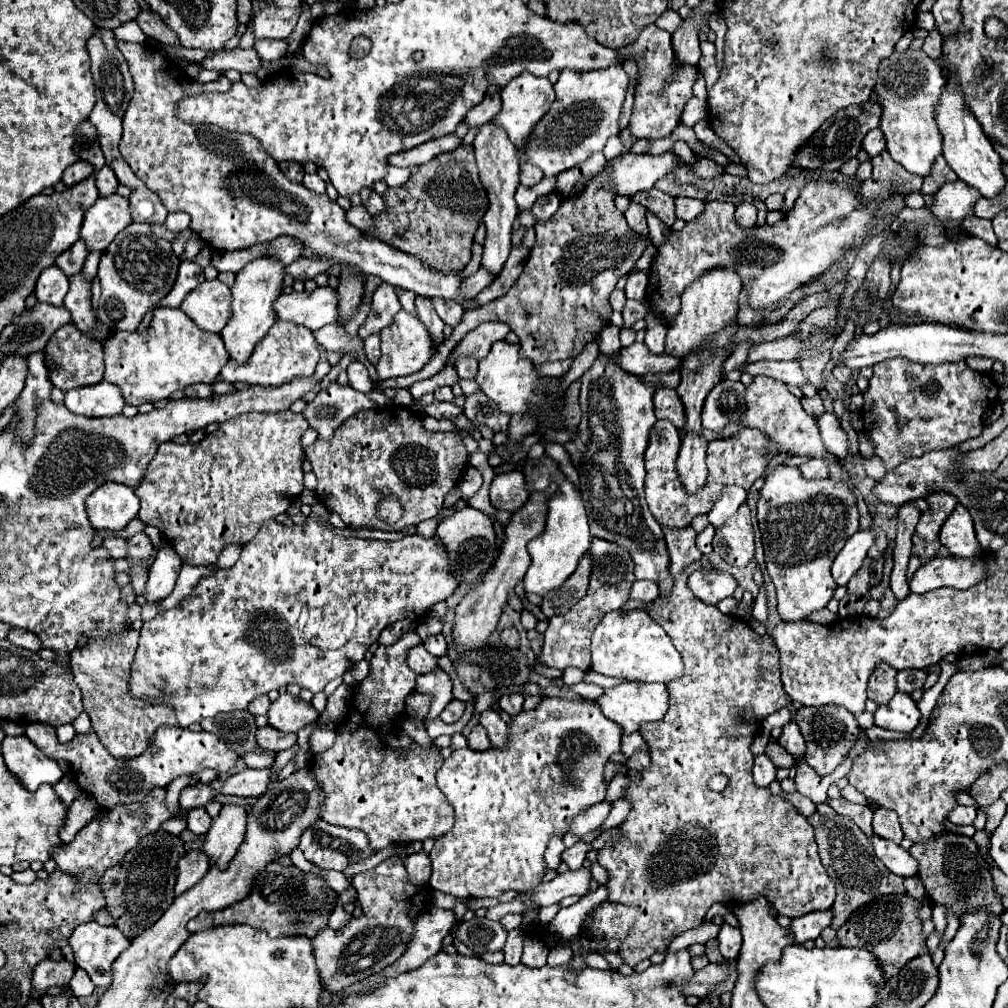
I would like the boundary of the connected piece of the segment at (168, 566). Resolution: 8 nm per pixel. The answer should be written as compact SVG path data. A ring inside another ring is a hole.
M162 546L158 550L156 560L148 572L148 582L144 590L146 602L160 602L174 590L174 582L178 578L180 566L182 566L182 560L174 552L174 548Z

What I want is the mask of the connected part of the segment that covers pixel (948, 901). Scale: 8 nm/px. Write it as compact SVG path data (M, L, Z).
M946 832L938 840L914 844L910 848L910 854L920 864L918 876L928 892L928 898L934 904L942 904L946 912L952 912L958 920L964 914L976 912L982 908L986 908L994 916L1000 916L1004 912L1002 896L996 892L988 862L978 852L978 846L972 842L972 838L954 834L954 832Z

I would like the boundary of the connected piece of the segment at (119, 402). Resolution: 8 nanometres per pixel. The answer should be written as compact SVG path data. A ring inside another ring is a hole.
M102 380L94 386L82 386L66 392L66 408L82 416L118 416L124 408L124 398L118 386Z

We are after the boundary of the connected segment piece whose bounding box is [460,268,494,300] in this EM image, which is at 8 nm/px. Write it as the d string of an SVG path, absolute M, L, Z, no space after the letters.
M480 268L476 274L472 274L466 280L462 280L462 284L460 284L460 296L464 296L466 300L470 300L480 290L484 290L492 280L494 280L494 276L490 276L484 268Z

